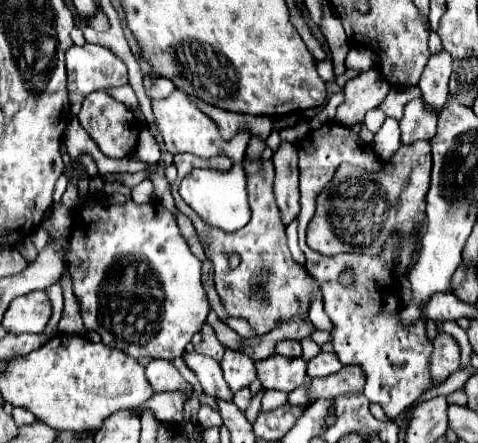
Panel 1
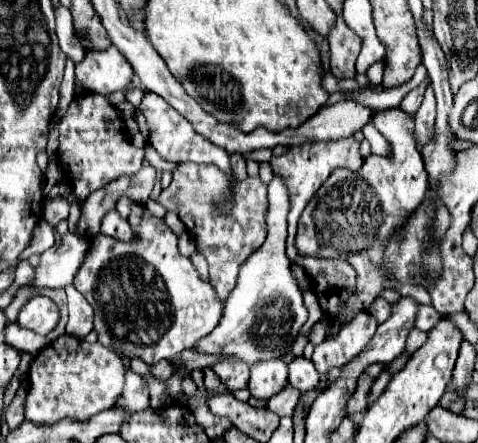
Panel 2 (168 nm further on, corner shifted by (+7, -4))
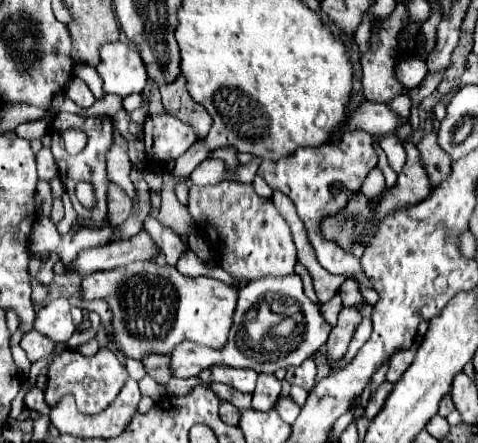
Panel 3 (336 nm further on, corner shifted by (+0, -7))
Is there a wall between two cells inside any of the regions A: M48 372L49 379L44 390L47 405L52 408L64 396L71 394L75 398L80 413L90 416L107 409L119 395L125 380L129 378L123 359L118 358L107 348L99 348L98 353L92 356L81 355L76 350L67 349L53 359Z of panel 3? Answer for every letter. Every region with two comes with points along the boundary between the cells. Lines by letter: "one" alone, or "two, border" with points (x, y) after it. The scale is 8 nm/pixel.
A: one

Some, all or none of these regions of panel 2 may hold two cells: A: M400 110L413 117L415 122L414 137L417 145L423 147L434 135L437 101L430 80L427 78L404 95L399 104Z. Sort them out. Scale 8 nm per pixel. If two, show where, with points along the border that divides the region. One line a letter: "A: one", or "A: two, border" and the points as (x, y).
A: two, border (430, 85), (425, 88), (421, 103), (414, 117)

